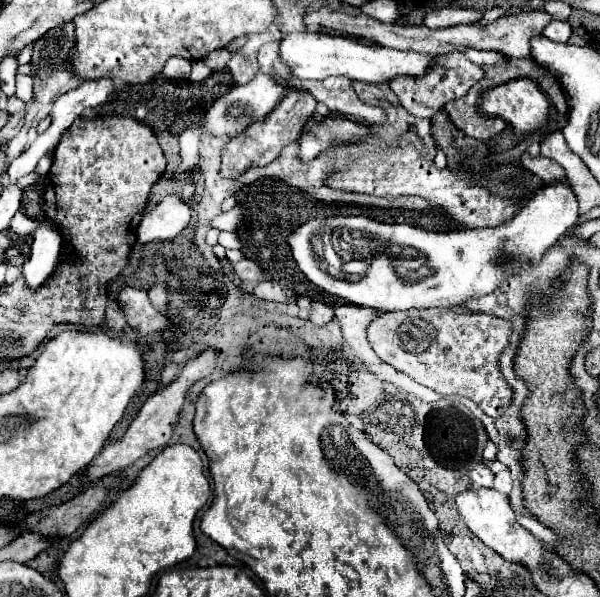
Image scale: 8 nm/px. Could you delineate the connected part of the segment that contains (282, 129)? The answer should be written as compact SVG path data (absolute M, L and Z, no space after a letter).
M288 91L288 95L282 99L282 103L264 121L252 123L246 129L246 133L236 135L226 143L220 175L226 177L226 179L238 179L250 167L264 167L264 165L272 163L288 143L298 141L306 121L314 113L314 109L316 109L316 99L310 93L306 93L306 91Z

